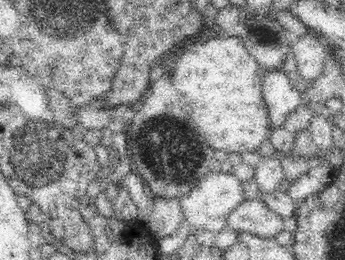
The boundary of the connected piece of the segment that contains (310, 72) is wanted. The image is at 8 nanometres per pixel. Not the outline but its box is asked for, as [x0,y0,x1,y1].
[291,34,328,80]

